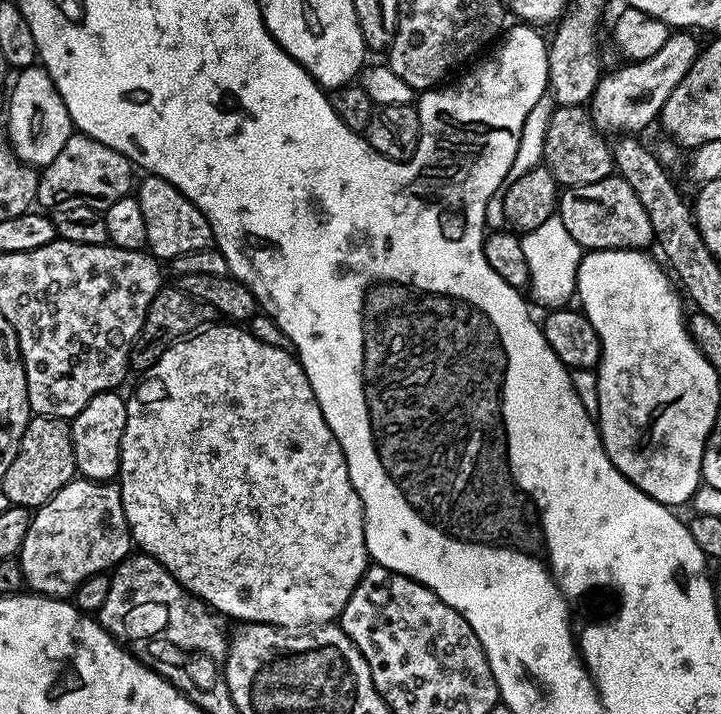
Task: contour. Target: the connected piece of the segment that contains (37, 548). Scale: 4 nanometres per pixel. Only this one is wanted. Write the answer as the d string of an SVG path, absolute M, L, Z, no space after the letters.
M73 478L66 486L62 486L62 490L58 490L58 494L54 494L54 498L50 498L42 507L35 509L30 526L26 530L26 538L20 547L18 559L24 583L33 593L68 598L83 580L115 568L133 551L133 548L126 514L122 510L119 483Z

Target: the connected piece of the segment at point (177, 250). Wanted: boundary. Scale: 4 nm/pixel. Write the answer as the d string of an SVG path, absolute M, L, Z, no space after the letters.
M148 174L143 178L145 180L141 184L139 181L134 195L138 206L142 206L142 219L146 222L147 251L157 261L171 262L178 254L190 254L194 250L213 247L210 222L206 222L202 210L198 210L190 198L183 196L175 186L160 176Z

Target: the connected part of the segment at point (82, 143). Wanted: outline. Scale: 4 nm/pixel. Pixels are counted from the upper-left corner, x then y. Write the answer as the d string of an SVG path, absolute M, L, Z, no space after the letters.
M74 134L66 146L62 146L58 158L43 165L39 173L36 204L44 210L66 206L90 206L103 210L133 191L132 172L132 161L118 150L89 136Z

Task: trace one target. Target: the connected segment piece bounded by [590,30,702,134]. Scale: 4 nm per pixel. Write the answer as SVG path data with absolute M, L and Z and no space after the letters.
M676 30L669 35L667 42L662 46L662 50L658 50L658 54L654 54L645 60L625 63L625 68L620 68L617 72L601 75L598 86L594 90L590 101L590 111L592 121L596 123L597 128L605 134L640 134L647 124L656 124L660 112L666 106L666 98L670 98L670 94L674 94L674 86L678 86L678 82L682 82L682 78L686 78L686 74L690 70L690 66L694 66L696 57L700 55L702 48L691 31Z

